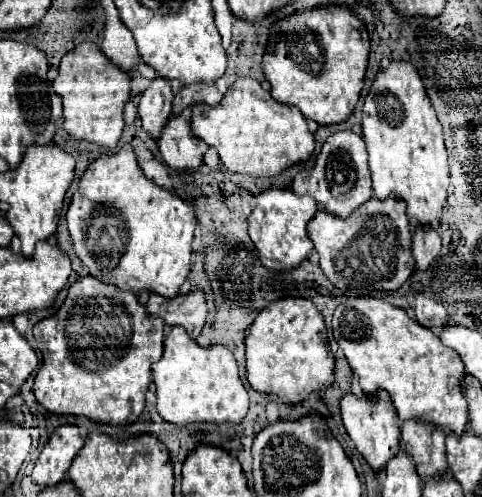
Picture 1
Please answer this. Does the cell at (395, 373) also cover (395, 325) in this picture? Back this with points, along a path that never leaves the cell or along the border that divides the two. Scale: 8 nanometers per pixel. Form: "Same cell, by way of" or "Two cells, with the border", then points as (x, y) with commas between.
Same cell, by way of (384, 349)

